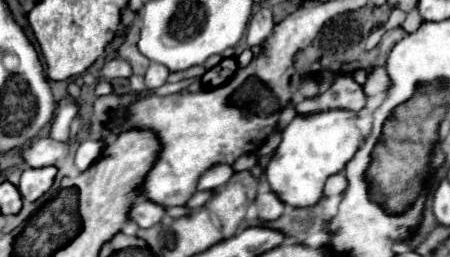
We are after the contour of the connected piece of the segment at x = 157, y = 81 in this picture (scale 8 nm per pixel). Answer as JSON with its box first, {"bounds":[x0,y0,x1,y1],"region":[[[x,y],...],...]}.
{"bounds":[144,64,168,90],"region":[[[150,64],[150,68],[146,70],[144,74],[144,84],[146,84],[146,90],[156,90],[160,88],[168,78],[168,70],[164,70],[164,66],[160,64]]]}

